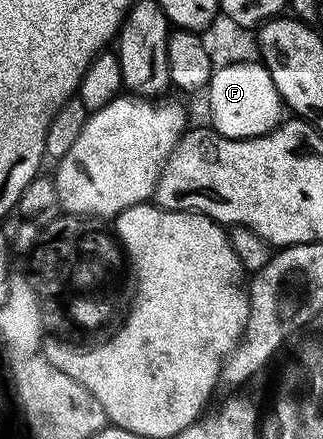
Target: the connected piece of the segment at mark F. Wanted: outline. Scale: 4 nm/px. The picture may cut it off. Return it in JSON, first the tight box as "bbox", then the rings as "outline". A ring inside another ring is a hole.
{"bbox":[208,63,282,140],"outline":[[[263,63],[222,65],[208,80],[208,116],[211,127],[227,140],[250,139],[266,135],[282,120],[282,101]]]}

